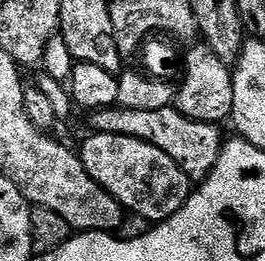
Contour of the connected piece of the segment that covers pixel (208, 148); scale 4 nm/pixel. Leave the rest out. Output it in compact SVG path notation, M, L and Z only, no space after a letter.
M170 104L154 111L121 108L96 110L93 111L92 118L94 118L93 129L97 133L135 138L155 146L160 152L164 152L164 156L170 156L194 184L200 184L208 177L222 151L224 135L222 135L221 125L192 120Z

